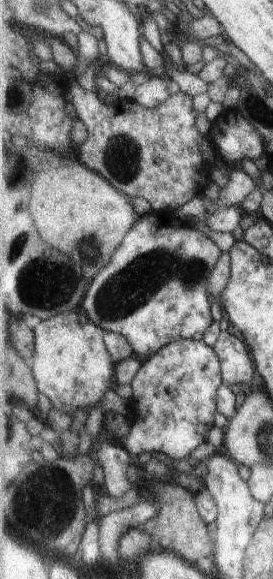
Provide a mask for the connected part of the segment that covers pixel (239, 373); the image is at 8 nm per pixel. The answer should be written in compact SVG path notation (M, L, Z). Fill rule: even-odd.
M222 331L216 349L224 361L224 373L229 384L252 381L256 375L257 365L252 348L246 340L238 339L230 331Z

